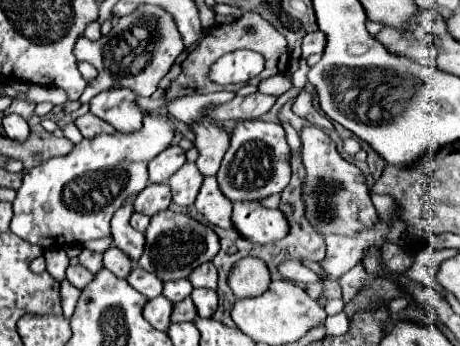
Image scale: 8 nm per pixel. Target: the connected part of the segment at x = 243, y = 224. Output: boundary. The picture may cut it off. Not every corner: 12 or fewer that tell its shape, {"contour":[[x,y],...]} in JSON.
{"contour":[[238,201],[234,229],[264,245],[288,235],[280,209]]}

